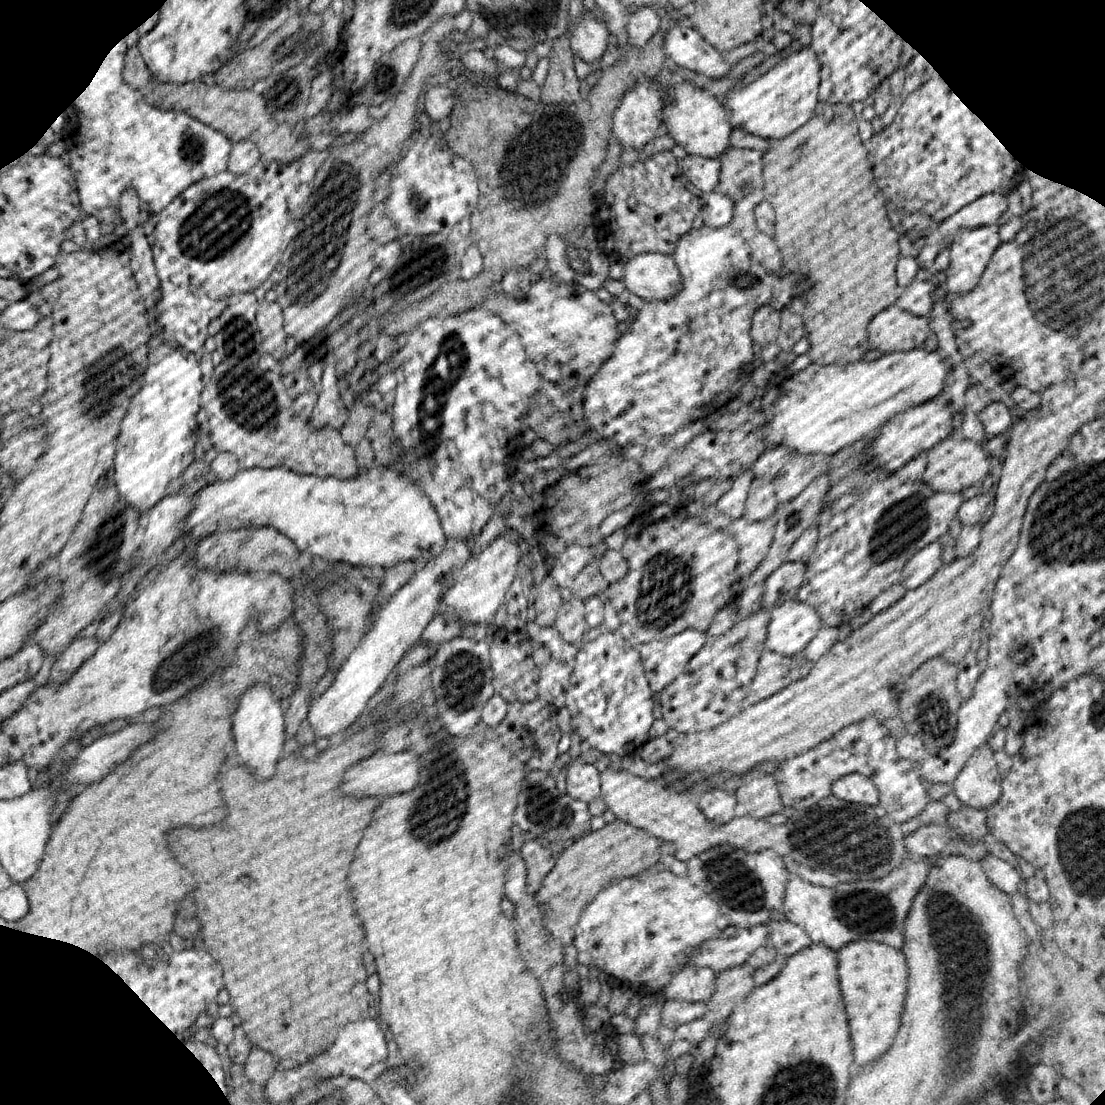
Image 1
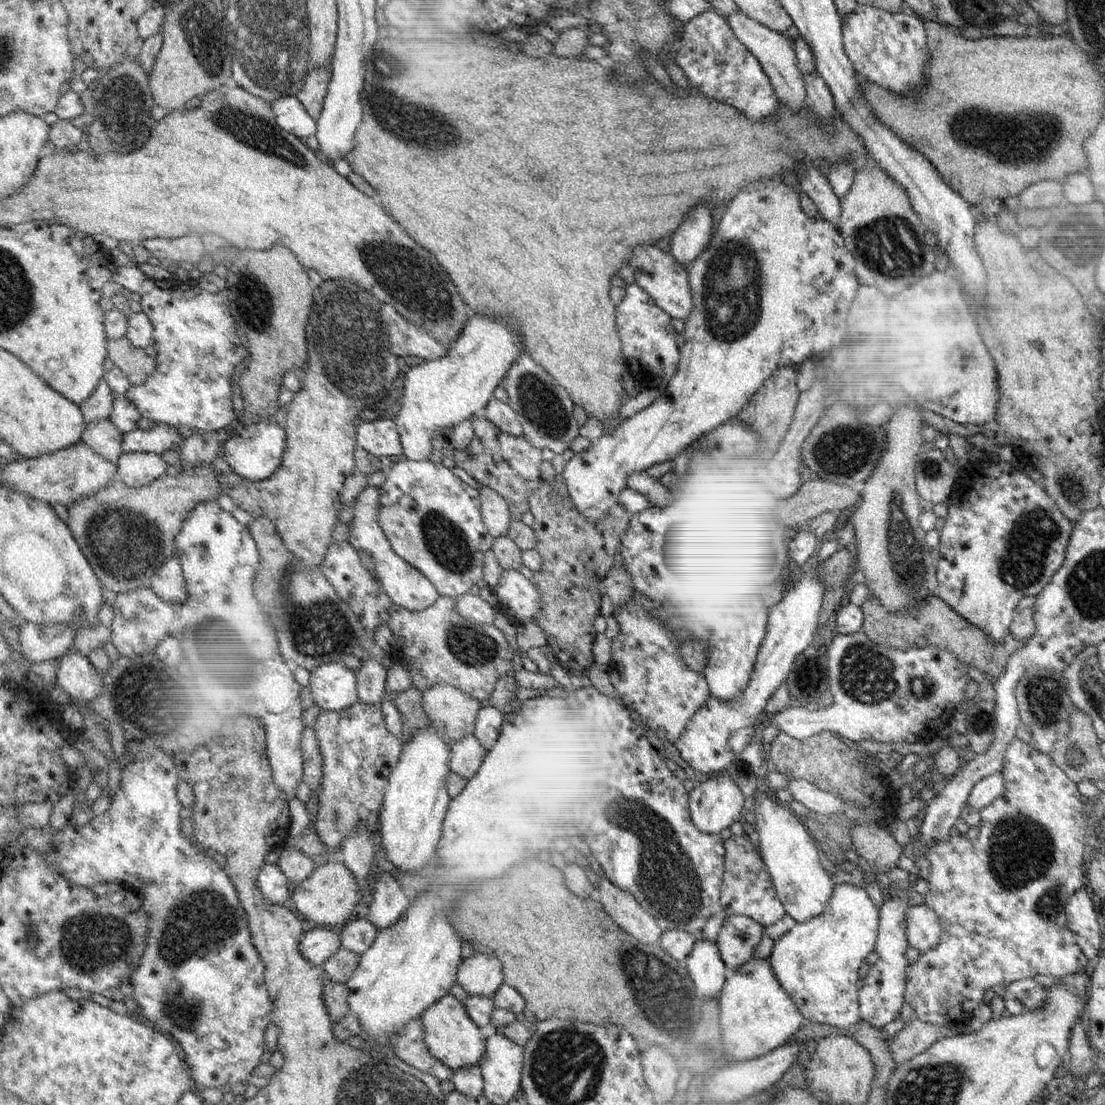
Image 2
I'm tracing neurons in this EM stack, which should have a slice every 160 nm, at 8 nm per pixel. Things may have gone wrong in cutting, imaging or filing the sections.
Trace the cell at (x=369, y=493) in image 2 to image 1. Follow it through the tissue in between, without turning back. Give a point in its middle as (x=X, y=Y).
(x=663, y=660)

